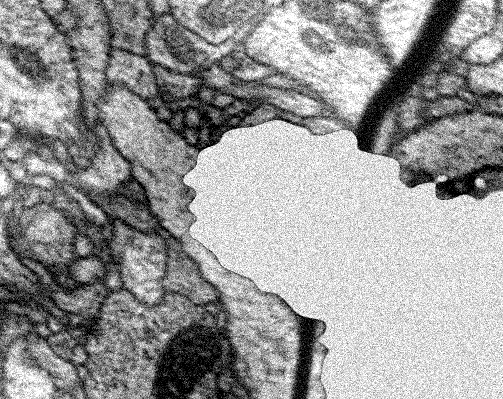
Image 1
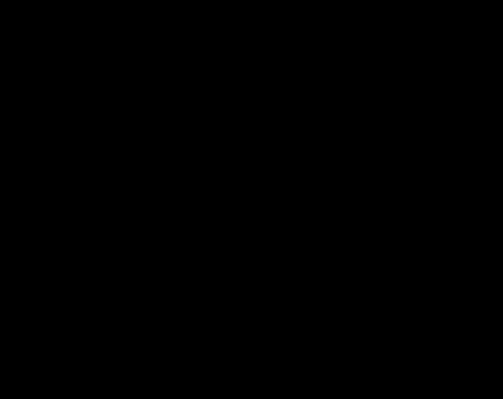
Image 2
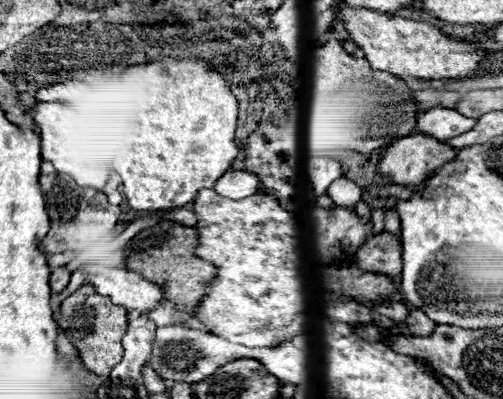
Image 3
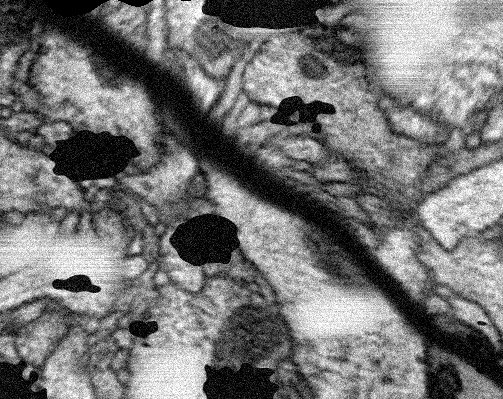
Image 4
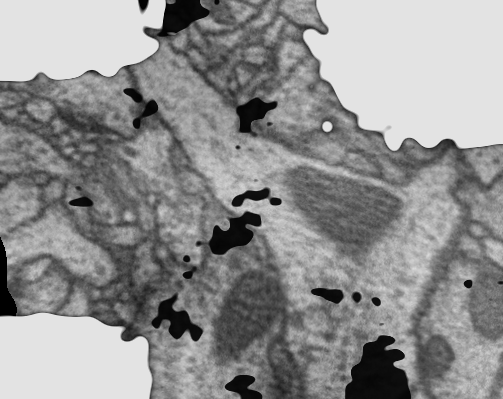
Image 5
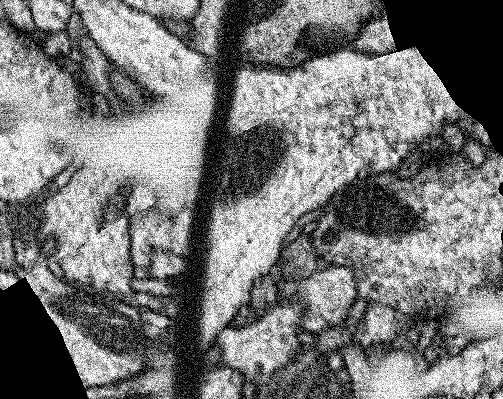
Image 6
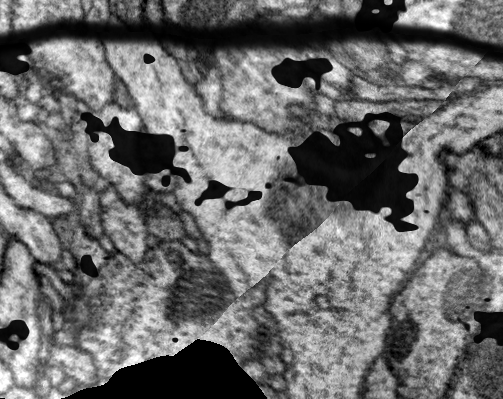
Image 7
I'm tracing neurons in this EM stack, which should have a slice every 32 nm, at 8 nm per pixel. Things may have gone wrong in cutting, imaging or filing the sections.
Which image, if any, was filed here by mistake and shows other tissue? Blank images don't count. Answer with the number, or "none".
3

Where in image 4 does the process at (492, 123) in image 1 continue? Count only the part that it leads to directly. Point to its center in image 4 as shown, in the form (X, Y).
(473, 203)

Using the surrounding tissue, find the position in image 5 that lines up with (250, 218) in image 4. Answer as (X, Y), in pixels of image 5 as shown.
(235, 190)

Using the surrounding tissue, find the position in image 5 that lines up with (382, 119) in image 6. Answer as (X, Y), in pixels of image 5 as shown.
(334, 353)

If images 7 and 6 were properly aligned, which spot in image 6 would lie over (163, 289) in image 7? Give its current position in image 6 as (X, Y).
(375, 239)

